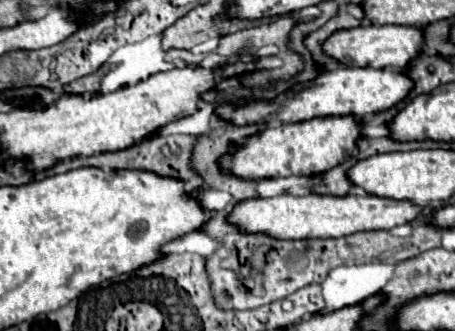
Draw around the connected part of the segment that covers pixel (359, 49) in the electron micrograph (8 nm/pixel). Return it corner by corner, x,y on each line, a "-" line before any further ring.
364,22
358,28
338,30
330,34
322,44
322,52
346,66
350,66
352,62
354,66
370,68
402,68
406,66
406,62
410,62
410,58
414,58
414,54
418,54
418,50
422,48
422,40
422,30
416,26
378,26

